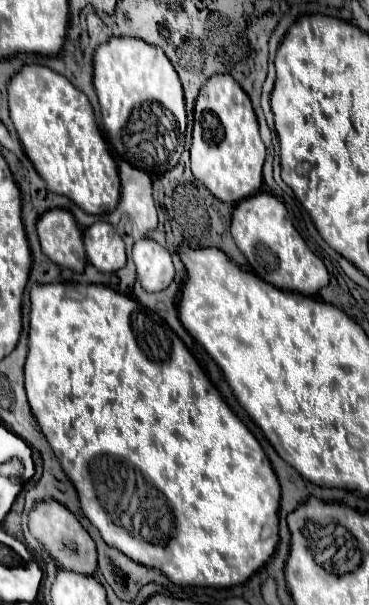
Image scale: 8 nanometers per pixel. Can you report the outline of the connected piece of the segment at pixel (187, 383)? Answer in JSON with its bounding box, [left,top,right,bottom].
[24,282,280,588]

